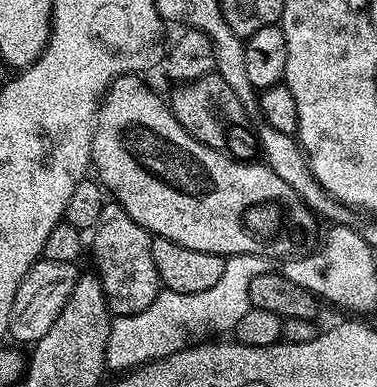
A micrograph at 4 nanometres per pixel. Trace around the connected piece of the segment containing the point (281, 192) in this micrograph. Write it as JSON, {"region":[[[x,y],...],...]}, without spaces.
{"region":[[[122,76],[115,79],[112,86],[105,93],[104,98],[101,99],[101,107],[97,110],[97,127],[93,133],[93,160],[91,166],[95,174],[97,170],[98,175],[96,174],[96,177],[111,195],[112,201],[119,203],[127,212],[127,216],[131,216],[131,220],[135,220],[135,224],[139,224],[150,234],[158,238],[175,240],[175,244],[183,244],[183,248],[195,248],[195,252],[211,252],[222,256],[259,254],[266,260],[272,260],[272,258],[288,260],[300,255],[306,249],[304,226],[305,221],[311,218],[311,211],[301,201],[300,196],[295,192],[295,188],[291,188],[291,184],[279,180],[279,176],[275,176],[275,172],[271,172],[271,168],[260,161],[238,160],[226,151],[216,150],[199,140],[195,140],[195,136],[188,134],[183,128],[183,124],[179,124],[170,103],[166,99],[164,102],[151,87],[144,86],[139,79],[140,77],[137,76]]]}

